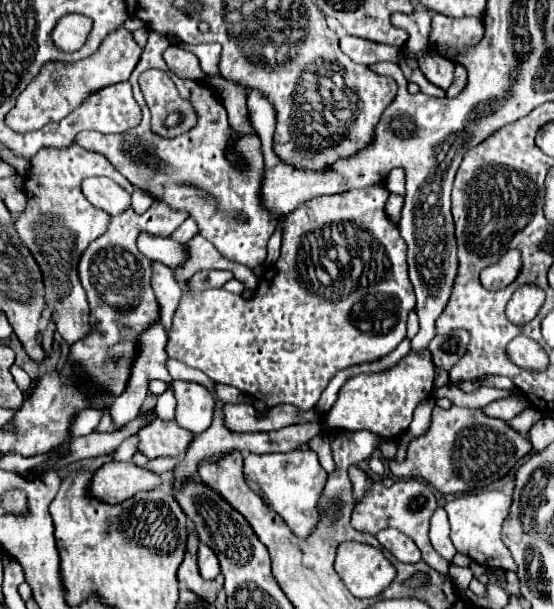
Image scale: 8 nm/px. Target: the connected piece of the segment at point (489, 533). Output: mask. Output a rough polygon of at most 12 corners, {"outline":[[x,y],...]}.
{"outline":[[501,491],[445,503],[457,553],[515,571],[501,541],[511,497]]}

